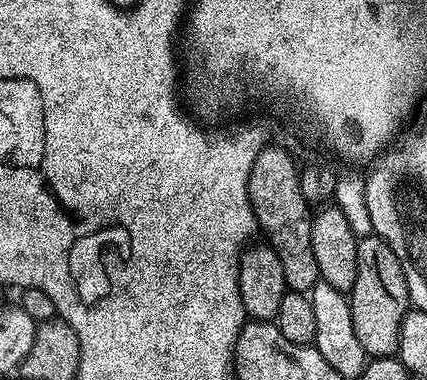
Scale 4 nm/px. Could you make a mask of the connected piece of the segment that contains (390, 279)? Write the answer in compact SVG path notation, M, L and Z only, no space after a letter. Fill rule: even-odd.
M371 235L359 240L356 283L350 288L348 300L352 311L352 328L367 358L395 356L400 343L402 317L408 312L411 299L400 259L396 259L396 251L392 251L383 237Z

